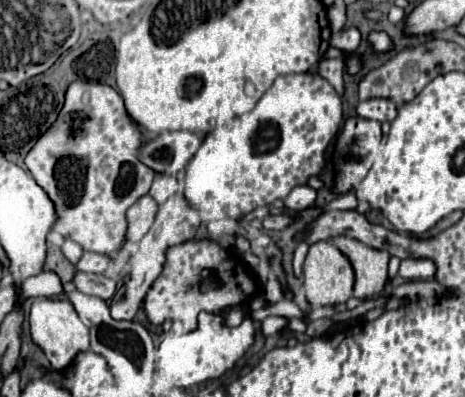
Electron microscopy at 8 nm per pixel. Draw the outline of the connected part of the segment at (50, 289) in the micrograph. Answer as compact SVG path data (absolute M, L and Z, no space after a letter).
M42 272L38 276L30 276L30 280L22 284L22 300L34 296L58 296L58 294L62 294L62 284L54 272Z

